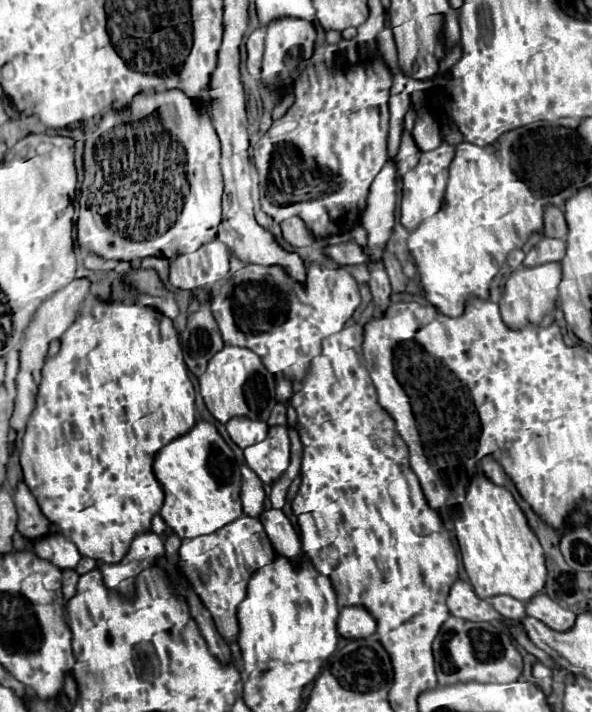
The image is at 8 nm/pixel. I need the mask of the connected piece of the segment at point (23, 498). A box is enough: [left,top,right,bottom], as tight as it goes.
[14,481,50,541]

